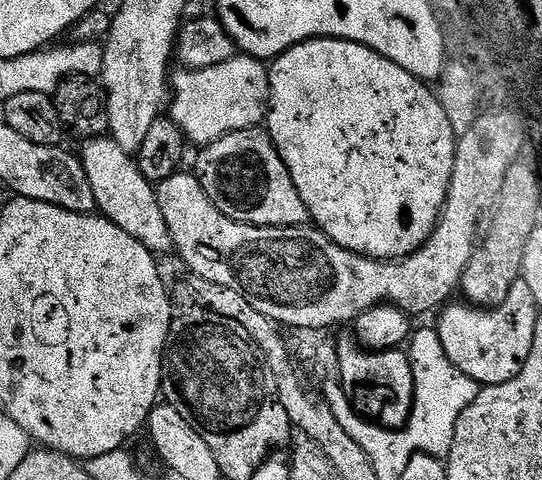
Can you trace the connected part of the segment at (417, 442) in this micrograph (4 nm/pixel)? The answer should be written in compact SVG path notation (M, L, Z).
M435 328L419 329L411 334L410 344L406 349L414 375L414 403L407 425L402 429L383 429L361 416L360 423L365 425L352 425L352 429L360 433L366 441L376 445L386 455L386 459L398 457L406 447L416 453L447 458L462 411L466 411L466 407L470 407L480 394L481 386L477 385L474 379L470 379L470 375L462 375L462 371L458 371L454 363L446 359L446 350L442 348L442 339L438 339Z

